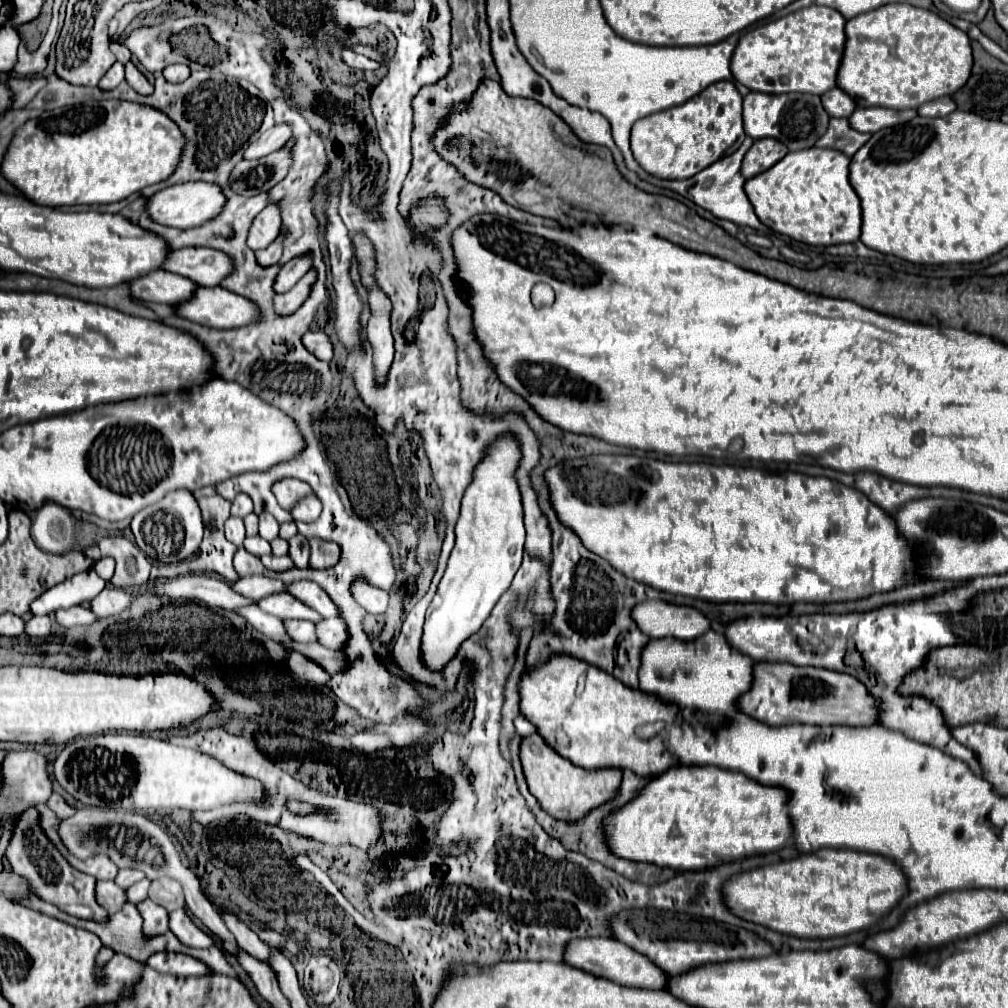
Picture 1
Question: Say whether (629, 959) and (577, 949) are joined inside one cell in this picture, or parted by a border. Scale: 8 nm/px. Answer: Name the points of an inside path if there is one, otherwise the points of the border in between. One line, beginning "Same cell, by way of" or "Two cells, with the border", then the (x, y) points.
Same cell, by way of (603, 954)

